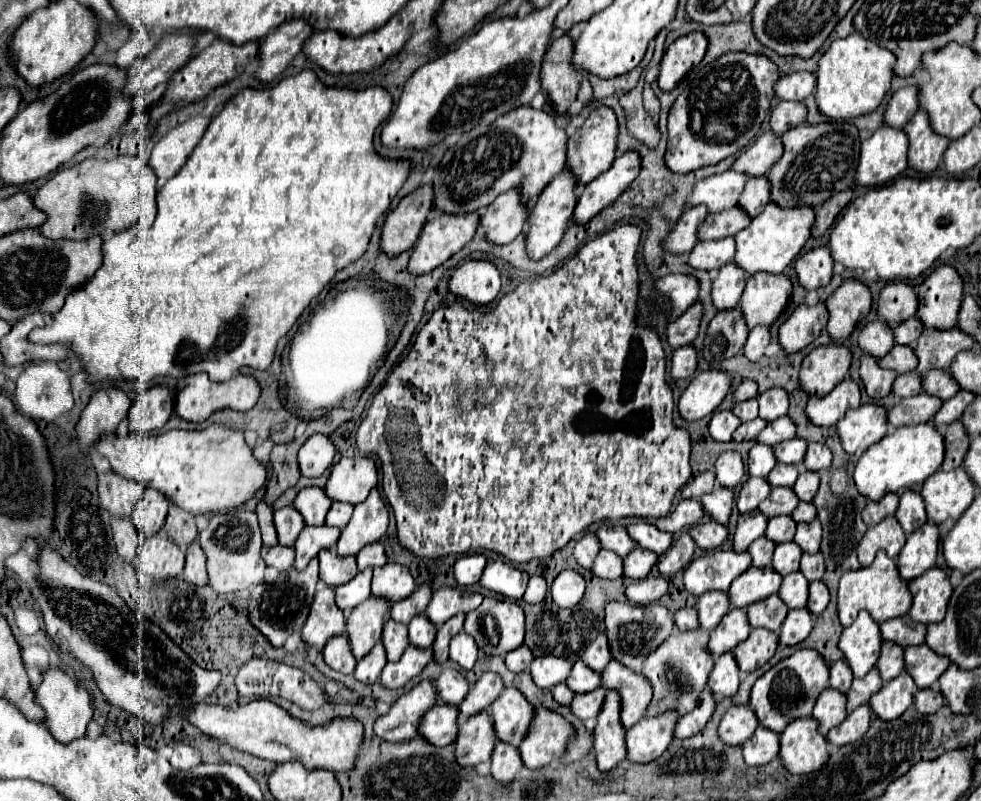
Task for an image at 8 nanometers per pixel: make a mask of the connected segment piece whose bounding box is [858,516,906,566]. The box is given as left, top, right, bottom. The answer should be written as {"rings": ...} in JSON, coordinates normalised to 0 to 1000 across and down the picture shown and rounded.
{"rings":[[[911,644],[901,647],[891,659],[885,659],[885,664],[879,669],[879,674],[875,679],[877,707],[885,707],[891,699],[891,692],[895,687],[903,687],[903,692],[907,697],[913,697],[917,692],[922,677],[924,677],[924,669],[919,667],[915,649]]]}

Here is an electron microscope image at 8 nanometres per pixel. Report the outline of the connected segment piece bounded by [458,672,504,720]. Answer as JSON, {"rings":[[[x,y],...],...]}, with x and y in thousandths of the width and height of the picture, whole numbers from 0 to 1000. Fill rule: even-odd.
{"rings":[[[504,839],[491,841],[491,846],[479,859],[473,876],[467,881],[467,896],[473,899],[487,889],[497,886],[499,879],[510,869],[512,861],[514,861],[514,854],[508,841],[504,841]]]}

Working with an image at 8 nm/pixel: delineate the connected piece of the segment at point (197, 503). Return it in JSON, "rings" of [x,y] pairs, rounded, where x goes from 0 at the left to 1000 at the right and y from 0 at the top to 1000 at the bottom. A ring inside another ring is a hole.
{"rings":[[[216,529],[210,537],[173,537],[161,544],[106,544],[96,559],[110,572],[114,587],[128,599],[165,614],[175,629],[194,642],[220,642],[247,632],[271,602],[271,584],[259,574],[245,537]]]}

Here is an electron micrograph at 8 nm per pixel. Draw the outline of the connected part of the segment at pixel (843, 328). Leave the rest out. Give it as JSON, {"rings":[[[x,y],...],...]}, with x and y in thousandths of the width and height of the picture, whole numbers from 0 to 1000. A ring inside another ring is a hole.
{"rings":[[[862,350],[842,377],[844,385],[844,417],[848,424],[860,424],[869,417],[873,402],[887,390],[887,362],[873,350]]]}

